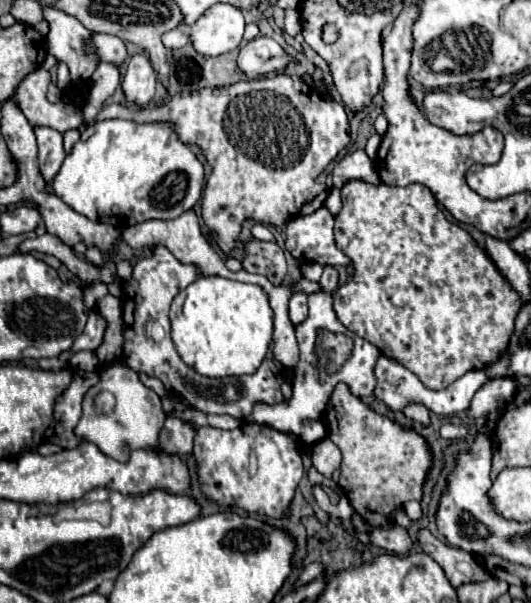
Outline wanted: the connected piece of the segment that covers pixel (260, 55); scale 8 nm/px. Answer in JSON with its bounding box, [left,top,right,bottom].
[237,37,289,79]

